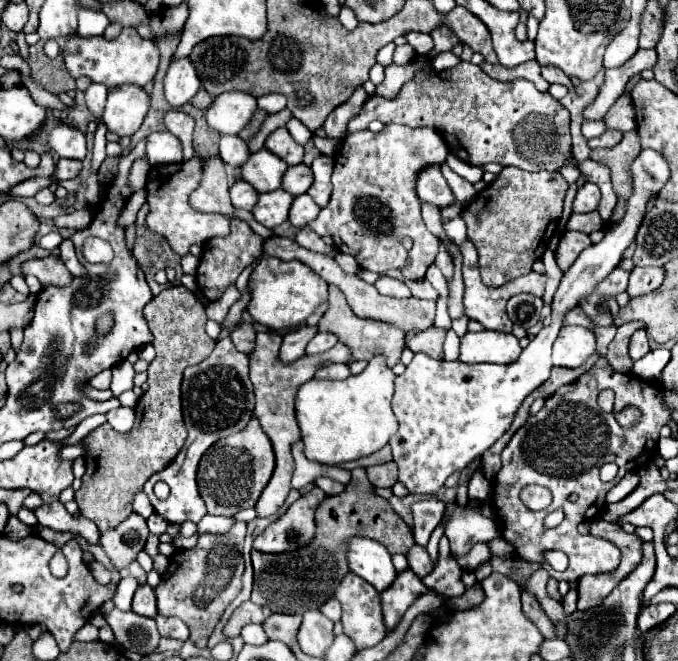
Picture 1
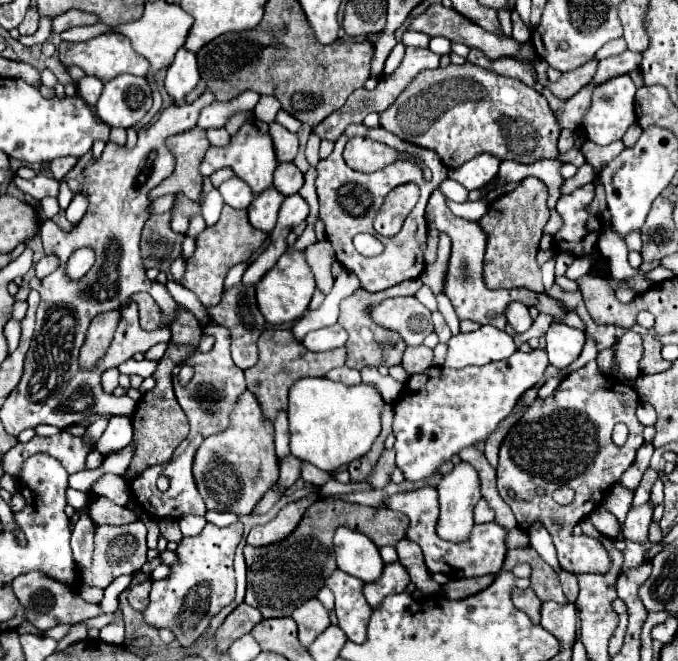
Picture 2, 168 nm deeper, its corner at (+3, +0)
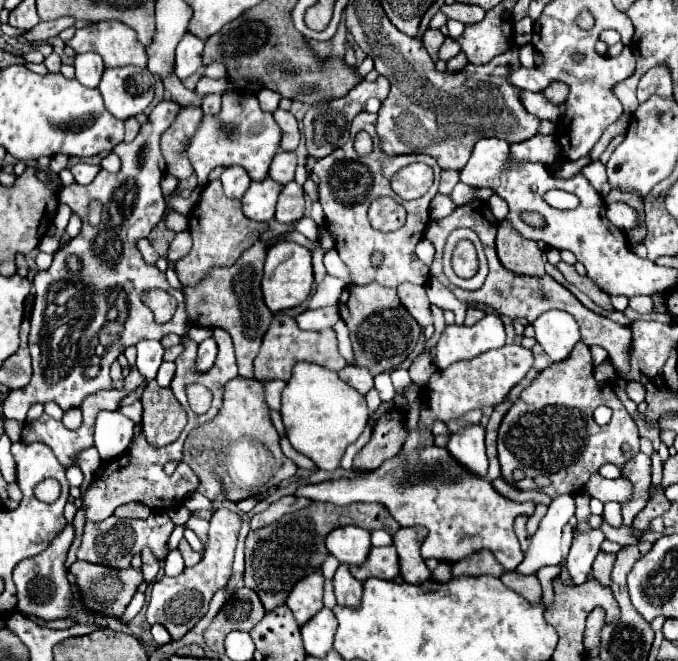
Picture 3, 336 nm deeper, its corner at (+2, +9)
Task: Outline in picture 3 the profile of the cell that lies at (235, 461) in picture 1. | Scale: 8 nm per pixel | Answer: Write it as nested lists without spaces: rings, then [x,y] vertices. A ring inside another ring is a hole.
[[[235,377],[225,385],[219,415],[189,433],[185,441],[185,461],[201,479],[199,493],[211,501],[229,499],[237,503],[255,497],[277,487],[297,471],[295,463],[291,463],[279,447],[279,433],[271,423],[269,407],[263,399],[263,383],[243,377]]]

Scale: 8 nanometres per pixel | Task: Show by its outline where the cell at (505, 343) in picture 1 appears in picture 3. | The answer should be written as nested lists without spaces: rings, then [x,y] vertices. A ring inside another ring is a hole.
[[[487,313],[479,323],[467,325],[447,325],[435,347],[437,367],[445,369],[455,361],[477,357],[487,349],[499,349],[505,345],[505,327],[501,317]]]

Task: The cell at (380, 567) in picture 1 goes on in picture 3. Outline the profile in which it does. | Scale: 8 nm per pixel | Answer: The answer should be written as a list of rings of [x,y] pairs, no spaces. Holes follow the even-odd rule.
[[[355,525],[333,529],[327,535],[325,543],[327,543],[329,553],[347,565],[363,565],[373,547],[371,533],[365,529],[359,529]]]

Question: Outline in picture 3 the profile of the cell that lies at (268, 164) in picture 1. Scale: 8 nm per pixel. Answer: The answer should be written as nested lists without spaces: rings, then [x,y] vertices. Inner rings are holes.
[[[235,91],[231,95],[223,95],[223,107],[217,117],[203,117],[199,131],[189,143],[189,159],[199,177],[199,185],[207,183],[209,173],[223,165],[241,165],[253,181],[263,181],[269,173],[269,165],[279,149],[281,129],[275,123],[273,115],[259,107],[257,95],[247,91]]]

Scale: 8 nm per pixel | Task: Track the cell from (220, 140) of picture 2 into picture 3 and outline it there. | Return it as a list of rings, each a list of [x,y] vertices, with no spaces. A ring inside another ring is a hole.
[[[205,95],[203,97],[203,113],[205,115],[219,115],[219,107],[221,107],[221,95]]]

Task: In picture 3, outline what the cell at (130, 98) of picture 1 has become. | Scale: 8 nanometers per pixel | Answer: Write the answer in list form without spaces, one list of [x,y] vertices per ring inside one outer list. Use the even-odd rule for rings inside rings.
[[[143,67],[105,69],[97,89],[107,111],[125,121],[149,107],[155,93],[155,77]]]

